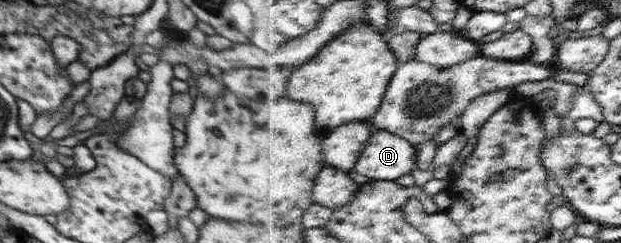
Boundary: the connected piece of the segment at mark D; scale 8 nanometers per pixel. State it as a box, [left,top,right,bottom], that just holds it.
[356,130,420,181]

